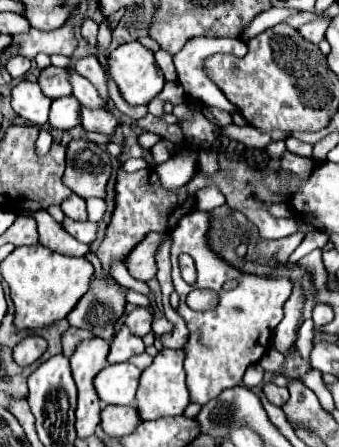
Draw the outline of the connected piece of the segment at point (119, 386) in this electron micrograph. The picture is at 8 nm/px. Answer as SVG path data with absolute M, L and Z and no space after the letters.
M129 361L107 365L95 377L95 389L99 399L105 405L133 405L141 373L143 371Z

